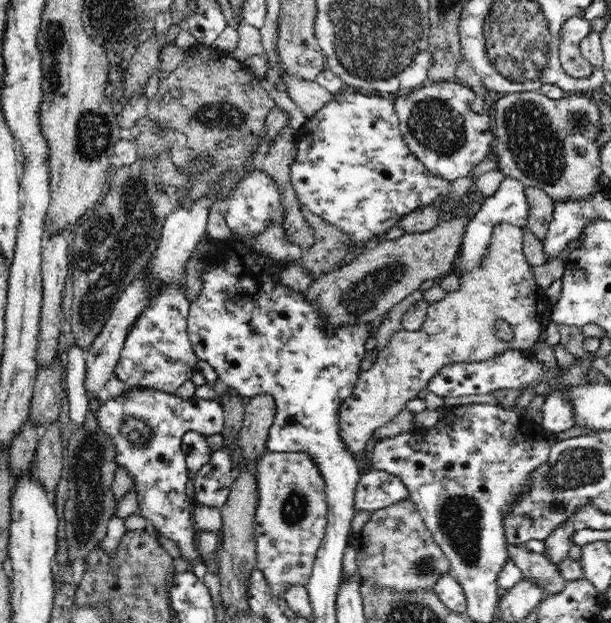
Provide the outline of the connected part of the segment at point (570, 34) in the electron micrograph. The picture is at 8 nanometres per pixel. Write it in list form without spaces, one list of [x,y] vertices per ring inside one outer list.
[[[579,17],[564,23],[560,31],[560,45],[558,51],[560,61],[565,72],[571,77],[582,79],[589,77],[592,66],[581,56],[581,41],[592,31],[592,26]]]

